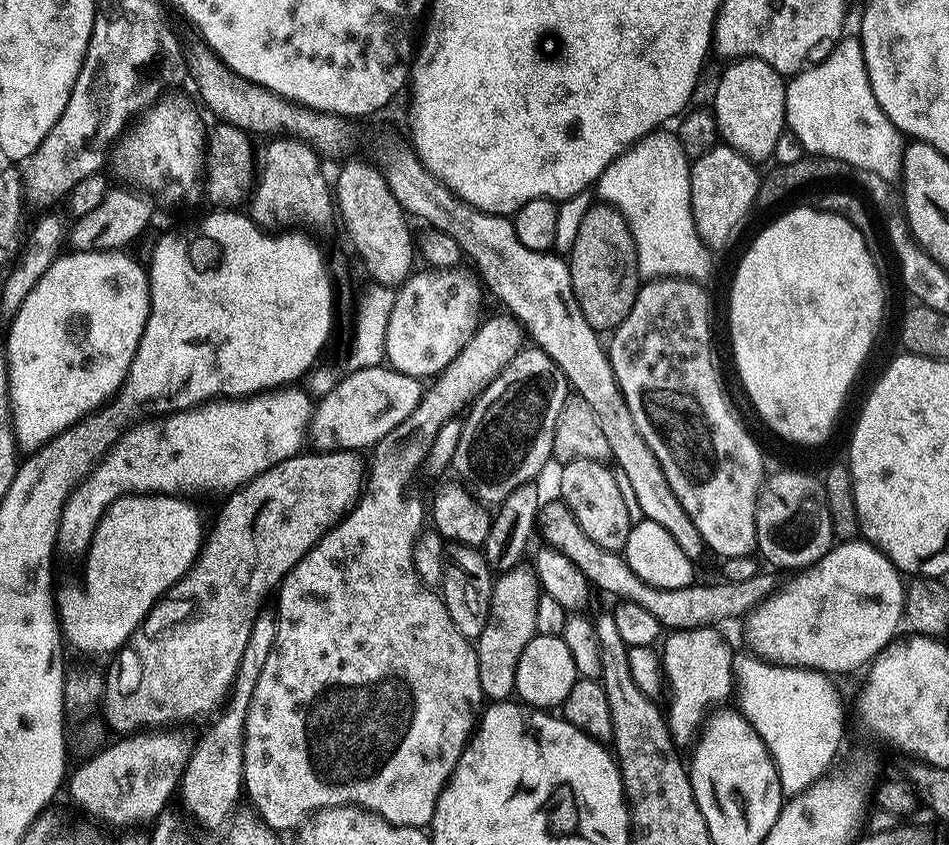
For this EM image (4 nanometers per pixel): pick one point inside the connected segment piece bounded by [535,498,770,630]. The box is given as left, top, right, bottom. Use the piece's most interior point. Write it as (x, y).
(699, 605)

